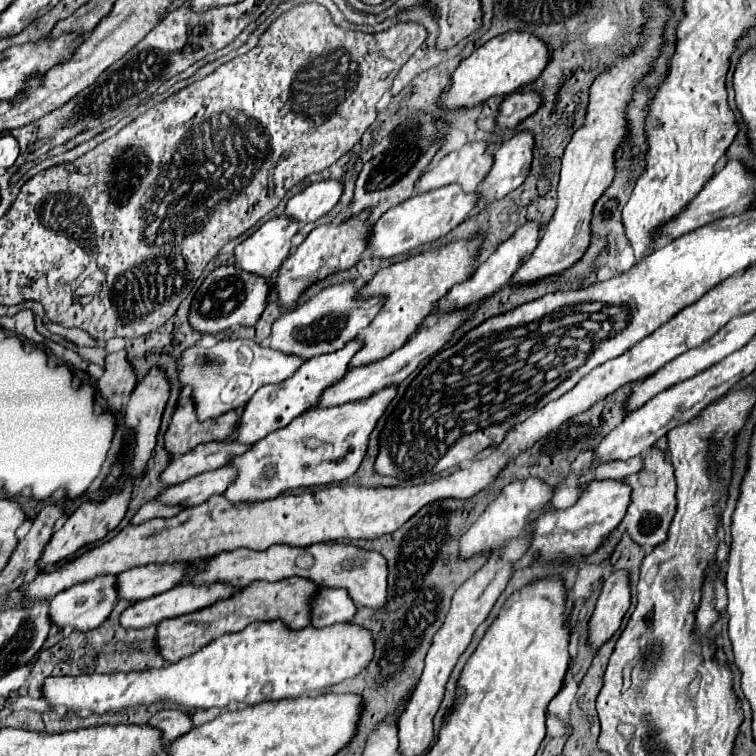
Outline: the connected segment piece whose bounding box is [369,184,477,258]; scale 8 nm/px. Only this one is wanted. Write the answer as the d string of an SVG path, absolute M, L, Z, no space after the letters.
M457 184L443 186L439 190L431 190L425 194L415 194L413 198L393 206L379 218L379 222L371 230L369 248L373 248L373 254L379 258L391 258L391 256L409 252L421 244L427 244L445 236L463 220L467 220L475 208L477 208L477 192L467 194Z

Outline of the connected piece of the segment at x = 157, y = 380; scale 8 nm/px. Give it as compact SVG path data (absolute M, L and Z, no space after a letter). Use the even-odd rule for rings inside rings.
M151 368L149 374L137 382L135 390L131 392L131 398L125 406L125 424L129 430L133 430L135 434L135 448L133 448L133 476L139 476L151 454L153 454L153 448L155 448L155 438L157 438L157 432L159 432L159 424L161 424L161 416L163 416L163 410L165 410L165 404L169 400L169 390L171 390L171 384L165 376L163 370L159 368Z

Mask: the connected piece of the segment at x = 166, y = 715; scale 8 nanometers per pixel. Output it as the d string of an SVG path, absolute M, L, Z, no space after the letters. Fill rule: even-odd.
M161 710L161 712L153 714L147 724L151 728L161 730L161 740L165 740L165 742L179 738L185 732L189 732L189 728L193 728L191 716L185 712L179 712L179 710Z

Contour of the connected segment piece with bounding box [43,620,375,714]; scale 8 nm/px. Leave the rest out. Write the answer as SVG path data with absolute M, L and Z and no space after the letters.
M279 620L259 622L241 632L219 636L207 644L207 648L201 648L161 670L47 678L43 698L51 708L65 706L69 712L81 714L117 712L127 706L151 704L155 700L169 700L203 710L225 708L229 702L259 704L267 698L263 694L265 684L271 684L273 700L283 700L319 694L333 684L353 678L369 666L373 650L371 634L353 624L289 630Z

